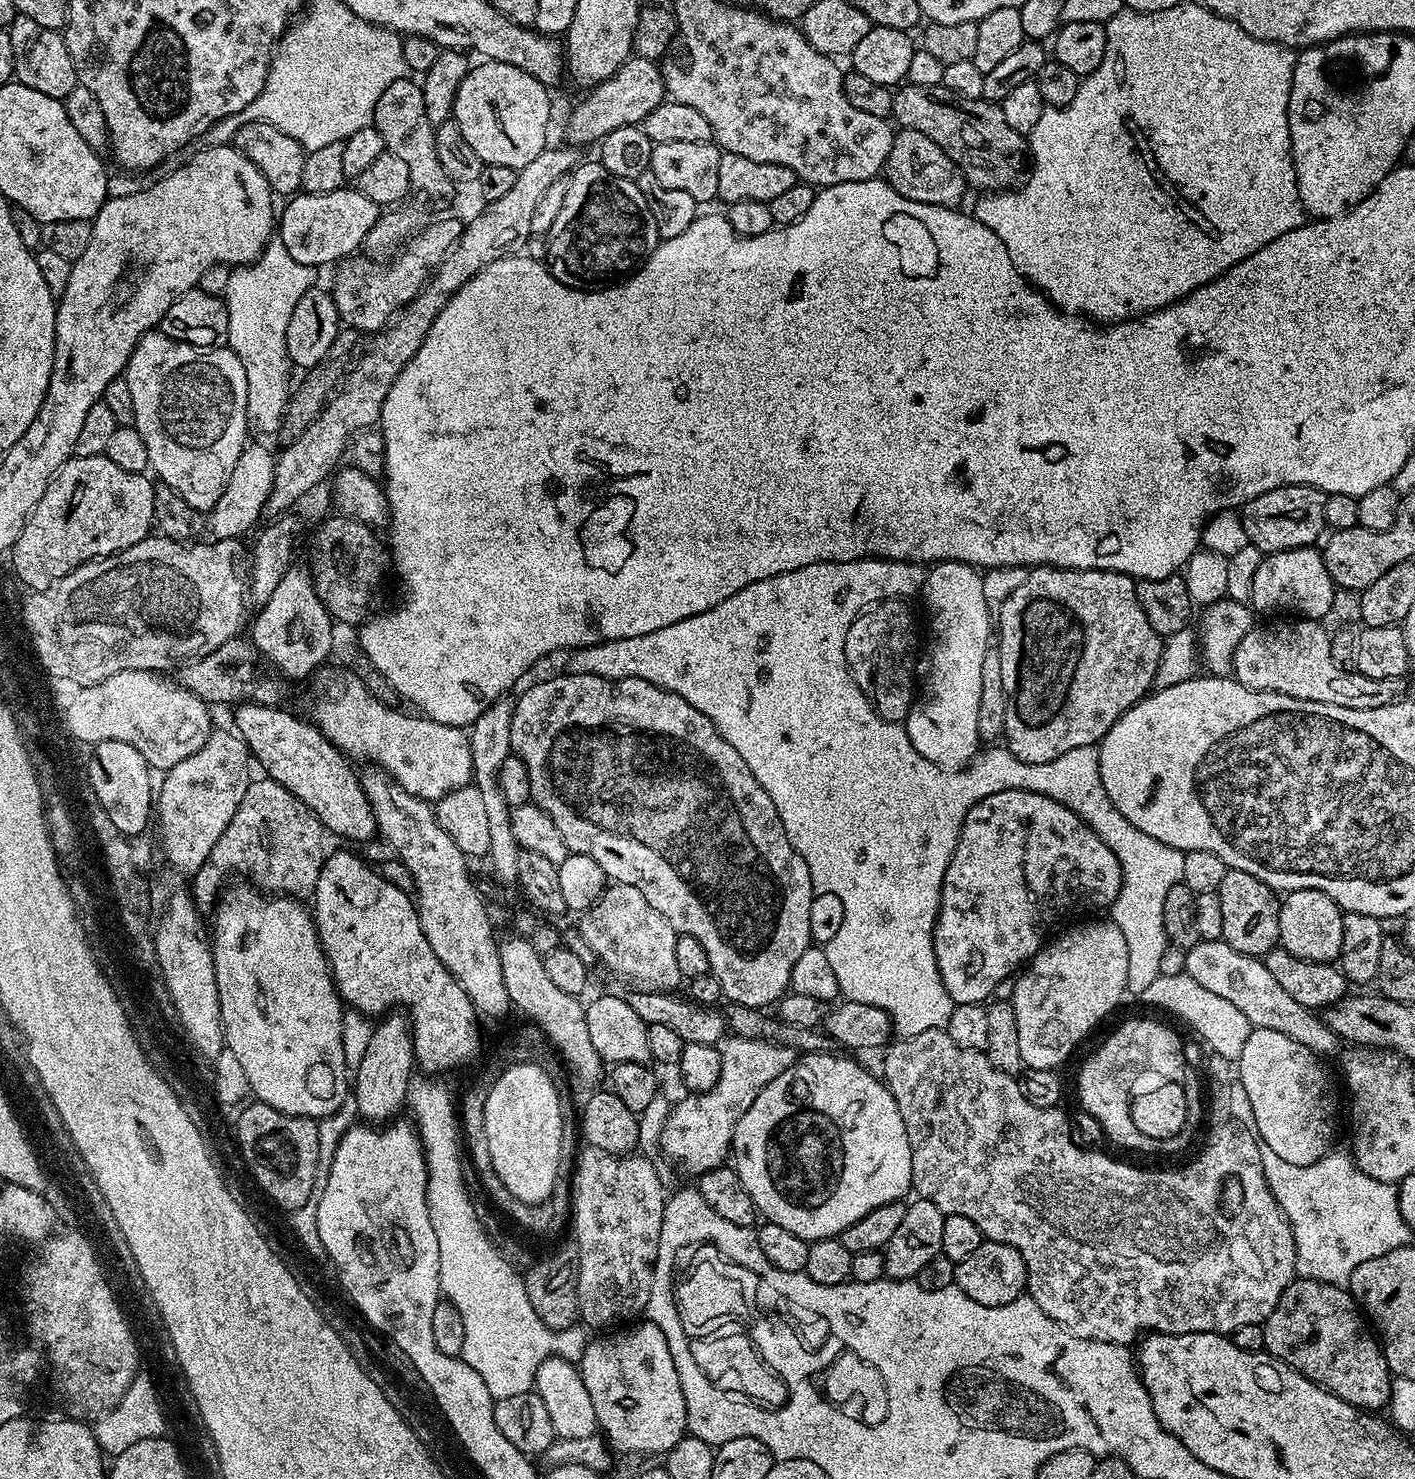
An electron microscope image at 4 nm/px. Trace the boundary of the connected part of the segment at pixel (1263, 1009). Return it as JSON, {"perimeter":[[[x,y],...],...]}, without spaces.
{"perimeter":[[[1223,938],[1218,940],[1199,940],[1195,946],[1186,951],[1185,973],[1194,978],[1200,986],[1226,998],[1226,1002],[1238,1006],[1242,1014],[1252,1023],[1253,1028],[1278,1030],[1278,1034],[1286,1034],[1294,1038],[1294,1042],[1302,1042],[1312,1052],[1325,1054],[1332,1052],[1338,1045],[1338,1037],[1328,1029],[1327,1024],[1313,1009],[1302,1006],[1302,1002],[1294,1002],[1280,983],[1266,970],[1263,959],[1258,956],[1247,956],[1234,946],[1227,944]]]}

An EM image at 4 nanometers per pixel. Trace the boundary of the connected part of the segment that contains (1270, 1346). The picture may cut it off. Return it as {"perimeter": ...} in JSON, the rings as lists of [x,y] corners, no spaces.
{"perimeter":[[[1297,1278],[1280,1295],[1274,1310],[1268,1315],[1263,1325],[1266,1351],[1274,1358],[1289,1364],[1295,1372],[1301,1372],[1321,1388],[1327,1388],[1347,1404],[1352,1404],[1361,1410],[1380,1410],[1387,1405],[1388,1399],[1392,1396],[1394,1377],[1388,1369],[1384,1349],[1379,1339],[1370,1331],[1361,1309],[1352,1299],[1352,1293],[1347,1287],[1327,1284],[1321,1280]]]}

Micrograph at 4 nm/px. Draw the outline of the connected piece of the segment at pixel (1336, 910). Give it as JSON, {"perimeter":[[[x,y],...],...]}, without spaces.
{"perimeter":[[[1294,890],[1280,900],[1278,930],[1279,947],[1310,962],[1330,964],[1339,961],[1342,950],[1342,918],[1344,912],[1322,890]]]}

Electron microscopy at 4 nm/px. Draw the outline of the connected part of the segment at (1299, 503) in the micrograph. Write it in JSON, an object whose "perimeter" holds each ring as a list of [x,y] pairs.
{"perimeter":[[[1291,484],[1266,490],[1266,494],[1258,494],[1258,498],[1245,504],[1239,513],[1248,543],[1265,554],[1315,545],[1326,532],[1324,498],[1325,493],[1319,488],[1311,488],[1305,484]]]}

